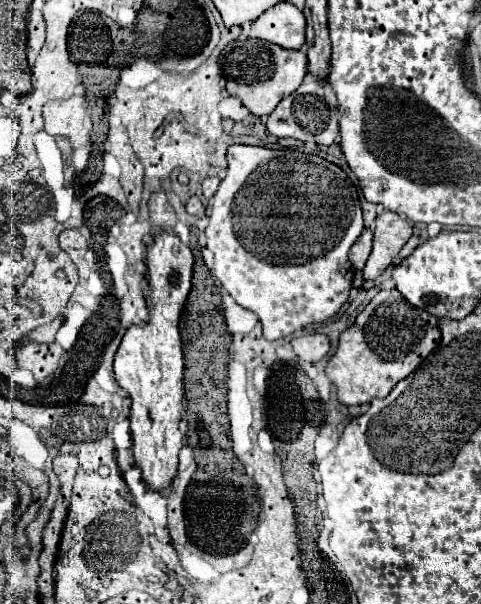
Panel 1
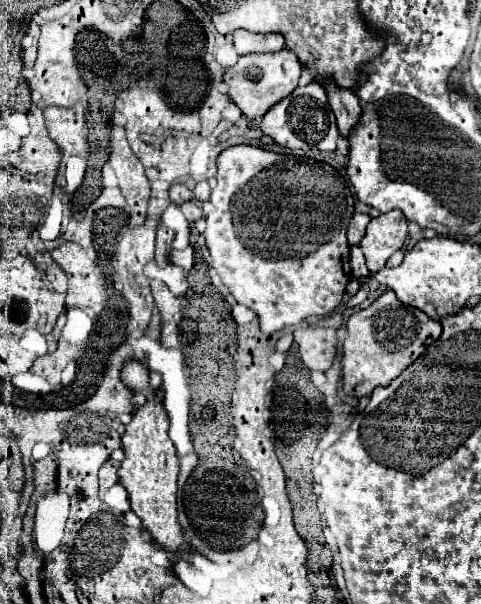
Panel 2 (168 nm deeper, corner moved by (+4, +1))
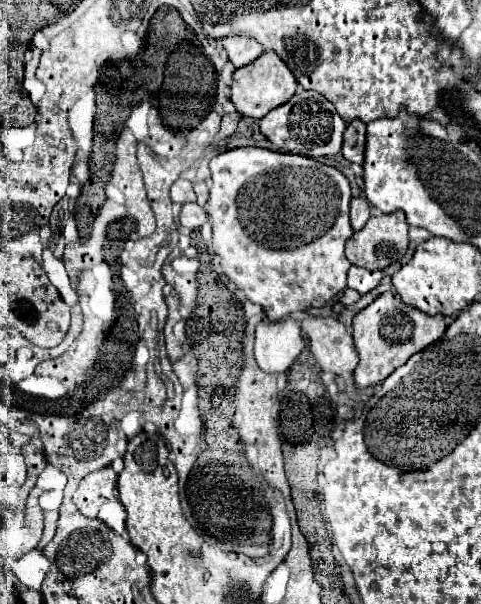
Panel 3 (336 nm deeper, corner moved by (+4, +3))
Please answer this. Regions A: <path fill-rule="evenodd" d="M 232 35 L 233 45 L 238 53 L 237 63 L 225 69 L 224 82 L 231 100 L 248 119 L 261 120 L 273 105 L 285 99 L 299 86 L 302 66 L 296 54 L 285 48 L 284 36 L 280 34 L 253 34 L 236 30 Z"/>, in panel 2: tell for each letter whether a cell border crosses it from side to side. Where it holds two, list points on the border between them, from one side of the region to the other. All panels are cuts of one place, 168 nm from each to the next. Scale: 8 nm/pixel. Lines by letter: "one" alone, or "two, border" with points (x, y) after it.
A: two, border (285, 48), (272, 52), (254, 52), (239, 56)

